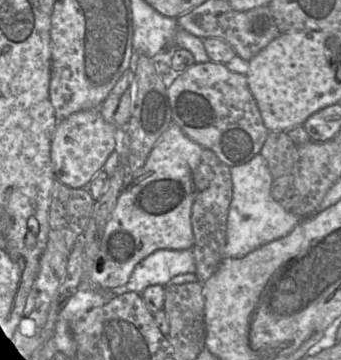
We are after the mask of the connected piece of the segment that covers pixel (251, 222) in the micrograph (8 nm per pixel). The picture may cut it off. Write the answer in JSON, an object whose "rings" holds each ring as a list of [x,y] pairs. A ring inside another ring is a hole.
{"rings":[[[257,154],[245,164],[230,169],[233,197],[227,219],[224,258],[241,258],[257,248],[288,235],[301,218],[286,211],[271,195],[273,178],[265,158]]]}

